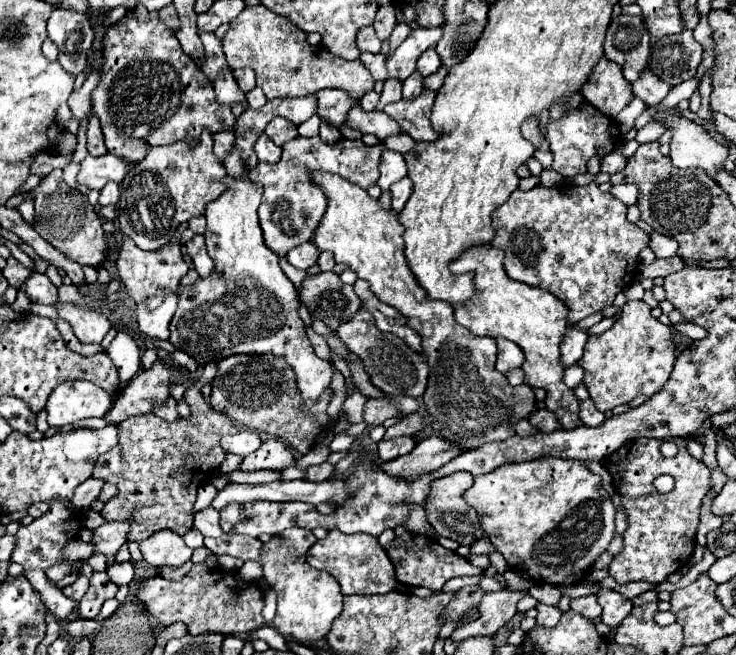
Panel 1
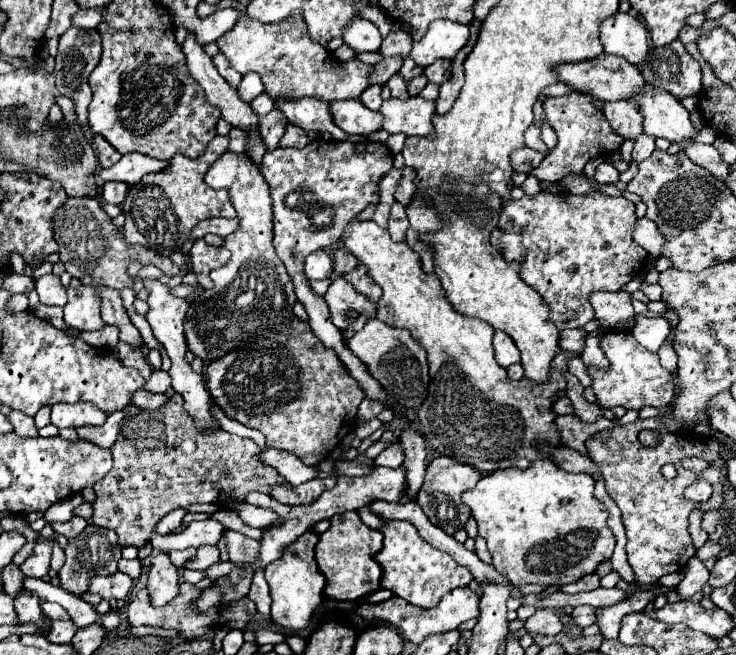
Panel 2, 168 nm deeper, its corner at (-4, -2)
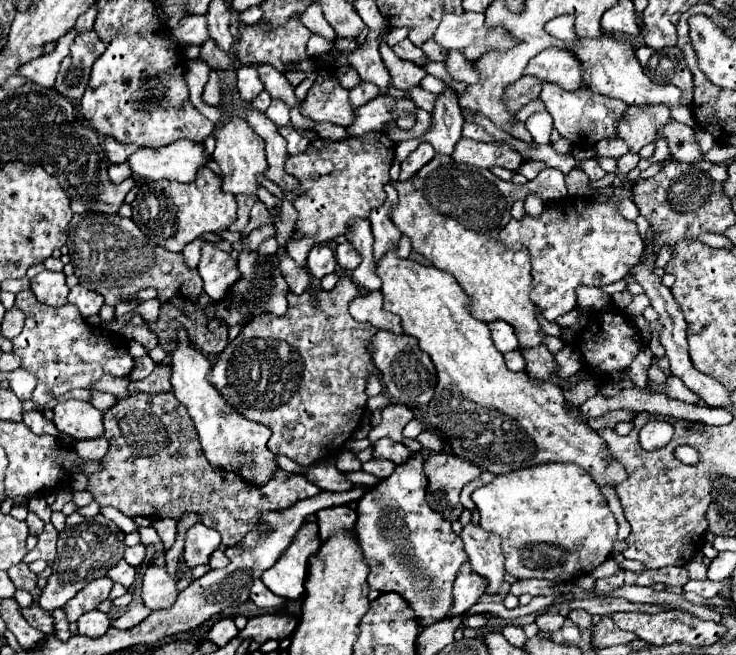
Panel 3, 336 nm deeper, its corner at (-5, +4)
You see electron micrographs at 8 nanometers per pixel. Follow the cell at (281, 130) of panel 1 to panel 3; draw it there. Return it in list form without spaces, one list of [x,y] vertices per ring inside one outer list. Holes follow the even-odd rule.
[[[280,127],[278,129],[284,137],[286,137],[286,141],[288,141],[288,153],[290,155],[296,155],[296,153],[304,153],[304,149],[308,149],[308,145],[310,145],[310,141],[308,139],[304,139],[302,135],[298,135],[296,131],[294,131],[294,127]]]

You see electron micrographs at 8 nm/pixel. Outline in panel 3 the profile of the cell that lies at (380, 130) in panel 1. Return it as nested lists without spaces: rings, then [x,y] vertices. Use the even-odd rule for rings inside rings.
[[[332,73],[316,77],[302,105],[302,115],[316,123],[334,123],[348,127],[354,117],[354,107],[348,105],[348,91]]]

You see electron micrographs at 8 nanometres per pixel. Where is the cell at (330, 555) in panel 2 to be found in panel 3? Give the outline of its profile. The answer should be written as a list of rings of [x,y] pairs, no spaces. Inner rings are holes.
[[[346,505],[322,509],[320,513],[316,513],[316,517],[318,517],[322,541],[326,541],[330,535],[334,535],[336,529],[354,529],[354,523],[356,523],[356,513]]]

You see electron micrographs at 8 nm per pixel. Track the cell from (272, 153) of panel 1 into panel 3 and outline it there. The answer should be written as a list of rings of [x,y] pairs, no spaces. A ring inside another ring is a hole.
[[[272,99],[272,105],[268,107],[266,117],[272,119],[278,127],[286,127],[286,125],[290,125],[290,107],[284,101]]]

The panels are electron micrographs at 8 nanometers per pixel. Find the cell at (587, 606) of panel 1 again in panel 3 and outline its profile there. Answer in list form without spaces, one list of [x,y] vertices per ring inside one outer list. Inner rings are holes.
[[[576,609],[576,611],[572,611],[568,617],[570,617],[578,627],[582,627],[582,629],[590,629],[590,627],[592,627],[592,615],[590,615],[590,613],[584,613],[584,609]]]

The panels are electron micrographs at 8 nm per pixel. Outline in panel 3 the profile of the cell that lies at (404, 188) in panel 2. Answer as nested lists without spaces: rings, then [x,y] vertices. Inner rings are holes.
[[[420,143],[404,161],[402,161],[402,171],[400,171],[400,181],[406,181],[414,173],[418,173],[432,157],[436,155],[434,147],[430,143]]]

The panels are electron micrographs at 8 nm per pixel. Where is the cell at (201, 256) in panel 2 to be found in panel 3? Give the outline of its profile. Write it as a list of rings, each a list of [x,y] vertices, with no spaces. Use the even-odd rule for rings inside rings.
[[[214,245],[202,247],[198,271],[204,281],[204,291],[210,295],[212,301],[222,301],[228,295],[228,291],[232,289],[232,285],[240,279],[236,261]]]

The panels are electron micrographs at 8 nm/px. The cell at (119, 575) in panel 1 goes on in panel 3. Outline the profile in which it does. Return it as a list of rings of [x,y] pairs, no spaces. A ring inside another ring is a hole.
[[[140,543],[136,547],[128,547],[126,553],[124,553],[124,559],[128,561],[128,565],[132,567],[138,567],[144,563],[144,557],[146,557],[146,547]]]

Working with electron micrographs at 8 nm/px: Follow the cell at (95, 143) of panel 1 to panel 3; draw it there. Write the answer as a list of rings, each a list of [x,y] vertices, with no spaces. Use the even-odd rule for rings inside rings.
[[[112,137],[106,139],[106,153],[108,153],[110,163],[126,163],[128,157],[136,151],[138,151],[138,145],[124,145]]]

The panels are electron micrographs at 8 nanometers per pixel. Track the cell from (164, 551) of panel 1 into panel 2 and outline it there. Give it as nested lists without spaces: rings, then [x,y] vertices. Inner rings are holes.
[[[155,553],[149,569],[147,589],[155,607],[167,605],[179,593],[179,569],[171,563],[169,553]]]

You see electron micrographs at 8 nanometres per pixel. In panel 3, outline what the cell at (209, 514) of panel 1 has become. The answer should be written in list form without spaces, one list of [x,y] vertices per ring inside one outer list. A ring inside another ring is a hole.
[[[194,523],[184,537],[184,553],[182,559],[186,567],[194,569],[198,565],[208,565],[210,555],[220,547],[220,533],[208,529],[202,523]]]

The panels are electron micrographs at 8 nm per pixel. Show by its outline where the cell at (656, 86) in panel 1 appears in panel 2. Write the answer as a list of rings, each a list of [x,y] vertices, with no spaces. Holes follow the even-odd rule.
[[[603,53],[601,59],[591,59],[591,63],[567,63],[559,67],[559,77],[563,83],[579,87],[581,93],[593,95],[595,99],[627,99],[641,95],[645,91],[645,79],[637,67],[631,67],[625,59]]]

